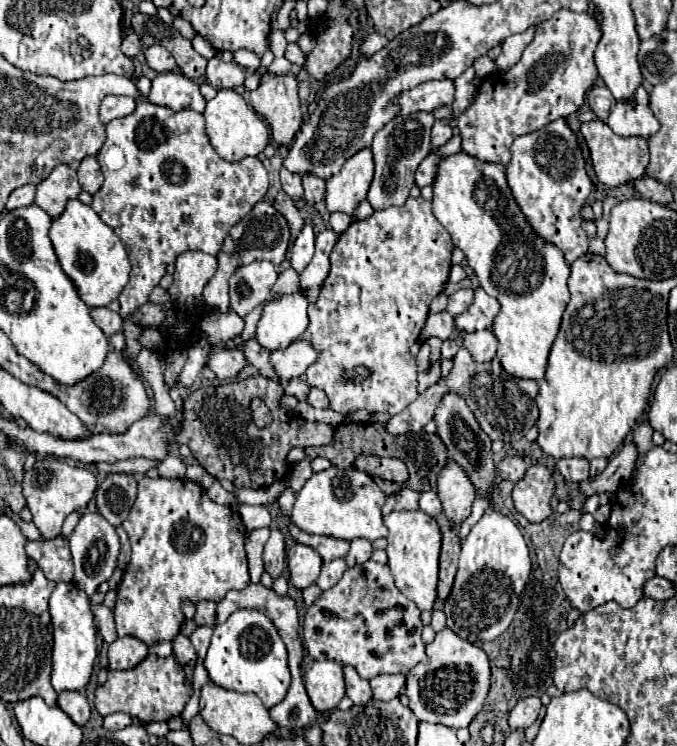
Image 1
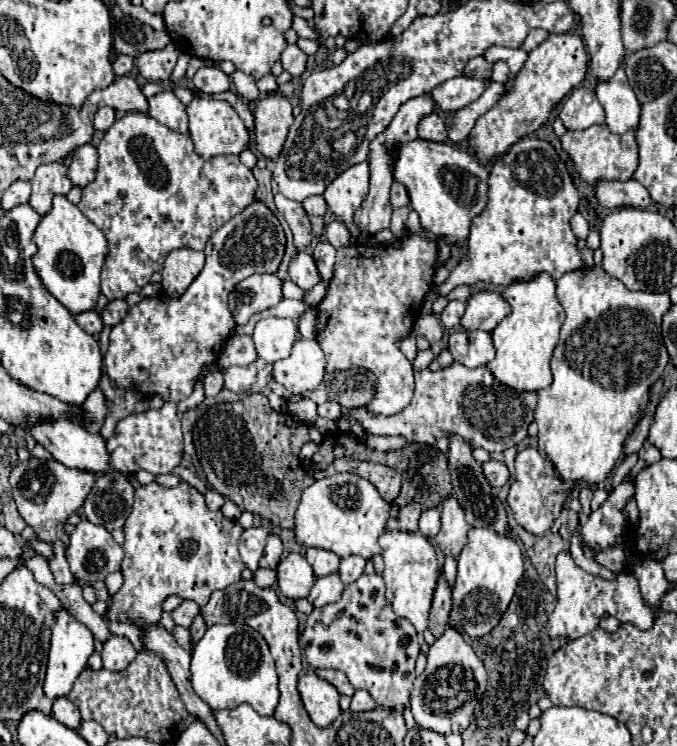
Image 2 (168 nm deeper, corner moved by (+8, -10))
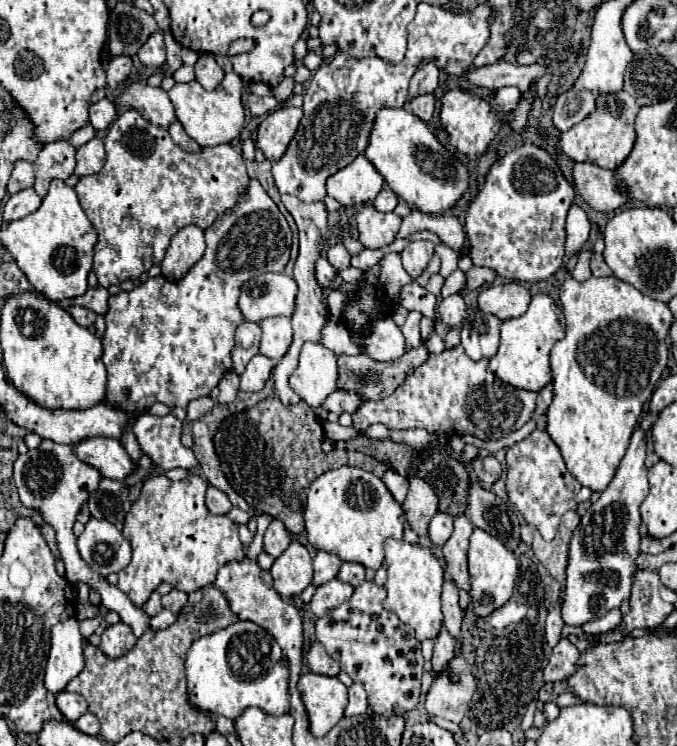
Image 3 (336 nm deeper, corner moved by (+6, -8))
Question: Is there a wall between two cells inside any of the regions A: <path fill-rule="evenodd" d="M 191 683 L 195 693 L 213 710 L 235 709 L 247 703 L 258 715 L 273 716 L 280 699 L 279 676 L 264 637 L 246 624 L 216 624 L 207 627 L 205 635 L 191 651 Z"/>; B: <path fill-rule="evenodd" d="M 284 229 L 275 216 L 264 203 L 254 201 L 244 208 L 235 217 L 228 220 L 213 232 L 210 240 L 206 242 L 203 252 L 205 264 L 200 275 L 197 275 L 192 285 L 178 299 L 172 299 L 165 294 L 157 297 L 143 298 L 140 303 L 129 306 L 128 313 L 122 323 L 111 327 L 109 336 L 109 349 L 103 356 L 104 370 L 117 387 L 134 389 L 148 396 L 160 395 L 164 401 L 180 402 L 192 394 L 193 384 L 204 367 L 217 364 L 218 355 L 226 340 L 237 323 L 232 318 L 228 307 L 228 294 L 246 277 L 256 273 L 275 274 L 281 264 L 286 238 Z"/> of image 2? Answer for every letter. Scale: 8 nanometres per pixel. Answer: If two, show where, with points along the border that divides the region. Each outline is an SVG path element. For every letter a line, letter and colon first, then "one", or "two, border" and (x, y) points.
A: one
B: one

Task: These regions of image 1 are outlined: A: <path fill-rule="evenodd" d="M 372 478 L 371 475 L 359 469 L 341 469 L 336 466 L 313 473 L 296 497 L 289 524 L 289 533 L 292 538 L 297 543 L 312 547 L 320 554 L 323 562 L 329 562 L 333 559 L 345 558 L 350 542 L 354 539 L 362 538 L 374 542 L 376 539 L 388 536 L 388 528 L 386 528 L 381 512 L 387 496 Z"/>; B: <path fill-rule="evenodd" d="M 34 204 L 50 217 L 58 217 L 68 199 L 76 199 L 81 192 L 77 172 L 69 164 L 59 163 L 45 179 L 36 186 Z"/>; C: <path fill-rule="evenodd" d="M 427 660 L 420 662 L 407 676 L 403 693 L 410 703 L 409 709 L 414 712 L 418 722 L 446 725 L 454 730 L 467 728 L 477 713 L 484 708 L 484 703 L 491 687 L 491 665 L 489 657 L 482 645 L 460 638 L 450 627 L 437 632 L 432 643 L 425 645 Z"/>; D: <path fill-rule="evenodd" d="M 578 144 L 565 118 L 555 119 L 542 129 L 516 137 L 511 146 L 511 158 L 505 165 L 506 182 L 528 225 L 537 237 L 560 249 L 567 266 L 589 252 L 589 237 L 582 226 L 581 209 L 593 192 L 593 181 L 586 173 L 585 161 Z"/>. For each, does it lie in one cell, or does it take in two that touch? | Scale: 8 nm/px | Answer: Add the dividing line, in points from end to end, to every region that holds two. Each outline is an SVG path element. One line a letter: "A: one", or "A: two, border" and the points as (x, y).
A: two, border (291, 523), (311, 534), (334, 536), (349, 542)
B: one
C: one
D: one

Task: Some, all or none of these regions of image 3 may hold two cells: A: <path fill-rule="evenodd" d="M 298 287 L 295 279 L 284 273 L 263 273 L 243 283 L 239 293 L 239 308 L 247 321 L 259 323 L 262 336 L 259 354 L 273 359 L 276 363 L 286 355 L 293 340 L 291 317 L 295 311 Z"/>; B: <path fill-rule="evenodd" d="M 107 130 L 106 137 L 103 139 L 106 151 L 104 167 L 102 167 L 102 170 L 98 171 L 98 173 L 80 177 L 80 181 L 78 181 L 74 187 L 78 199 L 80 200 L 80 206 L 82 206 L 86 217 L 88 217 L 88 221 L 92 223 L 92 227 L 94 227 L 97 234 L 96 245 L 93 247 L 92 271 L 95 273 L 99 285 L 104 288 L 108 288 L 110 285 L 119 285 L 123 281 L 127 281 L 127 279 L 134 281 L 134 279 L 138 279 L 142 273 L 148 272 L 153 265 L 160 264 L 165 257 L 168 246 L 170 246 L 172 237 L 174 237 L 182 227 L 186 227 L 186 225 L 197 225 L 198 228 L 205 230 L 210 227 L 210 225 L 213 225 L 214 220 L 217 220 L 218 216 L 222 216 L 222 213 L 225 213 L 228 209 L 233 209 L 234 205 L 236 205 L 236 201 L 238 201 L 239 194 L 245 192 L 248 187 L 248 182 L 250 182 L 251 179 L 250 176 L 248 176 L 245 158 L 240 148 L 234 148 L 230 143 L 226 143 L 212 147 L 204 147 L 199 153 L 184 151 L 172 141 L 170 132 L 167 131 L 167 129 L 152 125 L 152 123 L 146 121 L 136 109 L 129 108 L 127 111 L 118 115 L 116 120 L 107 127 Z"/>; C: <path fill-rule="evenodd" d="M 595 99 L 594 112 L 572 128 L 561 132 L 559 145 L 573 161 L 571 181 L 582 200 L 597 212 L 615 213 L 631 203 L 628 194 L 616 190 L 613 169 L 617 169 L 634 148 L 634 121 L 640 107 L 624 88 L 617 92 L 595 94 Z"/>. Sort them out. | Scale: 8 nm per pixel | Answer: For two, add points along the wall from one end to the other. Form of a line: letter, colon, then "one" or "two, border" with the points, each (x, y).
A: two, border (290, 318), (288, 316), (276, 315), (268, 316), (258, 322)
B: one
C: two, border (573, 162), (589, 160), (603, 168), (610, 168), (612, 170)

